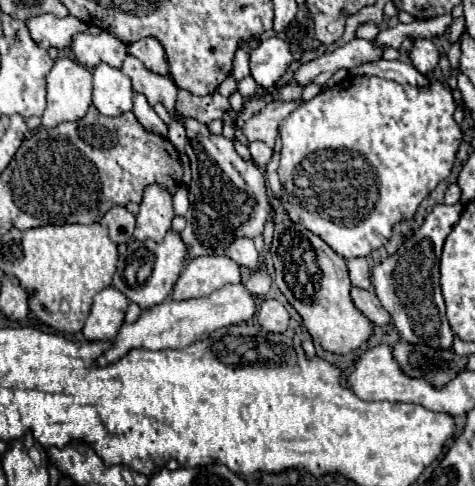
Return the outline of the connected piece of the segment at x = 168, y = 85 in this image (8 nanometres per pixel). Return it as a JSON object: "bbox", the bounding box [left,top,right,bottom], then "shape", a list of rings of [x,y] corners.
{"bbox":[122,56,176,118],"shape":[[[126,56],[122,64],[122,72],[132,80],[134,92],[140,92],[148,98],[148,102],[154,106],[156,102],[162,102],[170,116],[176,118],[176,84],[170,76],[160,76],[150,72],[136,56]]]}

